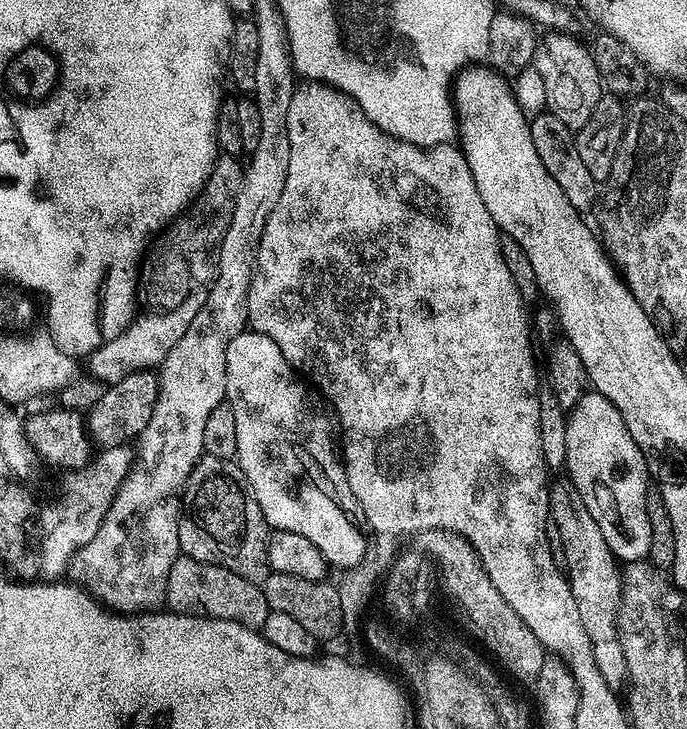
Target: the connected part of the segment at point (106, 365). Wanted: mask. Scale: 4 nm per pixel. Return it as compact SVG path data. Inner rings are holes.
M196 286L185 293L176 305L160 310L164 312L144 316L142 314L135 317L127 330L120 334L118 338L111 339L110 342L92 352L92 355L88 358L88 363L90 363L89 373L103 383L113 384L121 381L124 377L128 377L131 373L159 367L166 354L178 344L183 334L186 334L190 322L198 316L198 311L204 308L207 297L208 288Z

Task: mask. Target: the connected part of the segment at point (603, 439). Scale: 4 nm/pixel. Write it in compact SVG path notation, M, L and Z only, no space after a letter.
M585 391L567 417L564 459L567 479L578 486L586 510L590 510L594 522L598 522L598 530L602 530L602 538L606 538L616 560L644 560L650 550L650 522L646 510L650 473L638 442L630 438L630 430L626 430L626 422L622 422L622 414L618 414L614 402L601 392Z

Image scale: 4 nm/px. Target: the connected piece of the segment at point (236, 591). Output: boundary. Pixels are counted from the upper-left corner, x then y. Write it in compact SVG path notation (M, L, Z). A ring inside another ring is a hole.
M183 554L177 556L174 566L170 568L166 594L166 604L171 611L180 612L183 616L199 616L205 620L238 622L238 626L243 628L263 629L270 611L261 585L246 582L246 578L234 574L234 570L198 562Z

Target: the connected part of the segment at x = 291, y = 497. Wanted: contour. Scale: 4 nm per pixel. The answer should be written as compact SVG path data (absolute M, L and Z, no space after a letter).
M251 330L239 332L230 346L226 346L226 390L226 401L233 407L237 431L234 459L245 475L269 529L277 532L290 530L294 534L302 534L302 538L310 538L310 542L322 550L333 569L345 570L359 563L370 544L367 539L364 540L365 529L361 521L355 520L358 505L344 473L334 420L325 401L301 379L290 362L282 358L282 350L278 350L275 342L270 342L266 334Z

